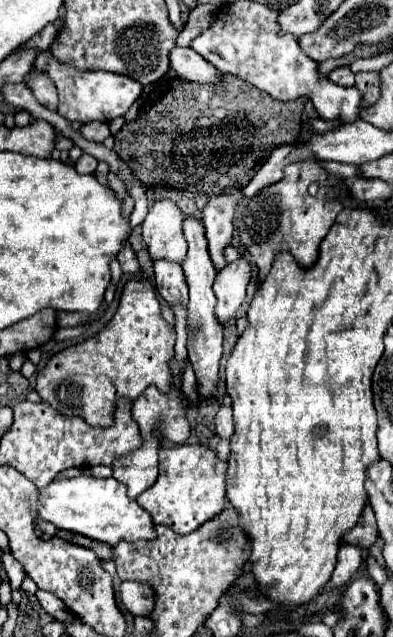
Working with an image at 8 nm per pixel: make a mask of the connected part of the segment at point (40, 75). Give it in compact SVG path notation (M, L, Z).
M31 68L25 78L25 84L43 106L47 106L49 110L57 110L57 88L47 72L33 72Z

